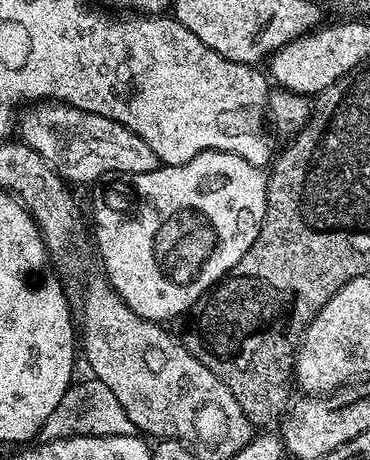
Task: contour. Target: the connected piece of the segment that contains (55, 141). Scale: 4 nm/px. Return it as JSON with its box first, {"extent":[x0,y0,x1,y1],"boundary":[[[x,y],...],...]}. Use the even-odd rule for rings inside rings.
{"extent":[16,99,160,183],"boundary":[[[53,99],[43,100],[41,103],[34,103],[29,106],[26,114],[21,114],[16,129],[20,134],[22,144],[32,147],[67,183],[74,181],[98,181],[109,173],[135,173],[141,175],[148,171],[156,171],[160,168],[160,162],[156,151],[140,139],[128,127],[116,123],[112,119],[104,119],[104,115],[96,115],[92,111],[77,109],[61,101]]]}

